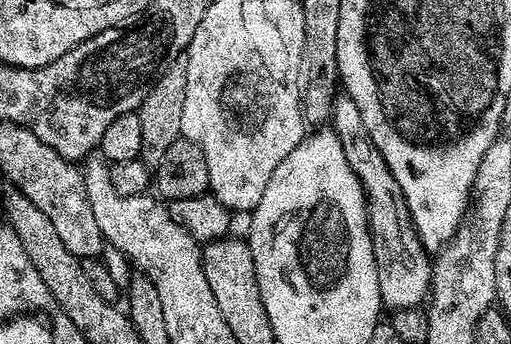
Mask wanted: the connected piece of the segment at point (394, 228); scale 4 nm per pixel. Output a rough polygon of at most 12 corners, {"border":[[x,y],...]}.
{"border":[[349,94],[330,126],[364,189],[381,303],[419,307],[433,259]]}

